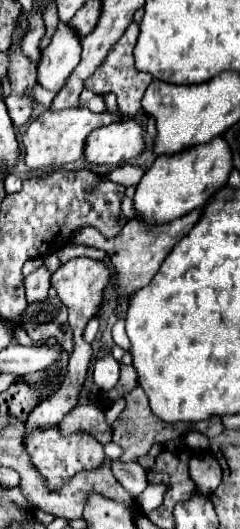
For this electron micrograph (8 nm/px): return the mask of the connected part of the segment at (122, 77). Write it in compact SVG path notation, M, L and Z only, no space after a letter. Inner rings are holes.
M131 22L131 26L127 28L127 32L119 38L119 42L115 44L115 48L109 52L107 60L99 66L99 72L95 72L95 76L91 76L91 80L87 80L87 88L91 88L97 94L115 94L117 96L117 106L123 118L133 118L139 110L141 110L141 98L147 90L147 86L151 84L153 76L149 72L141 72L135 68L135 58L133 58L133 48L139 36L139 24Z

